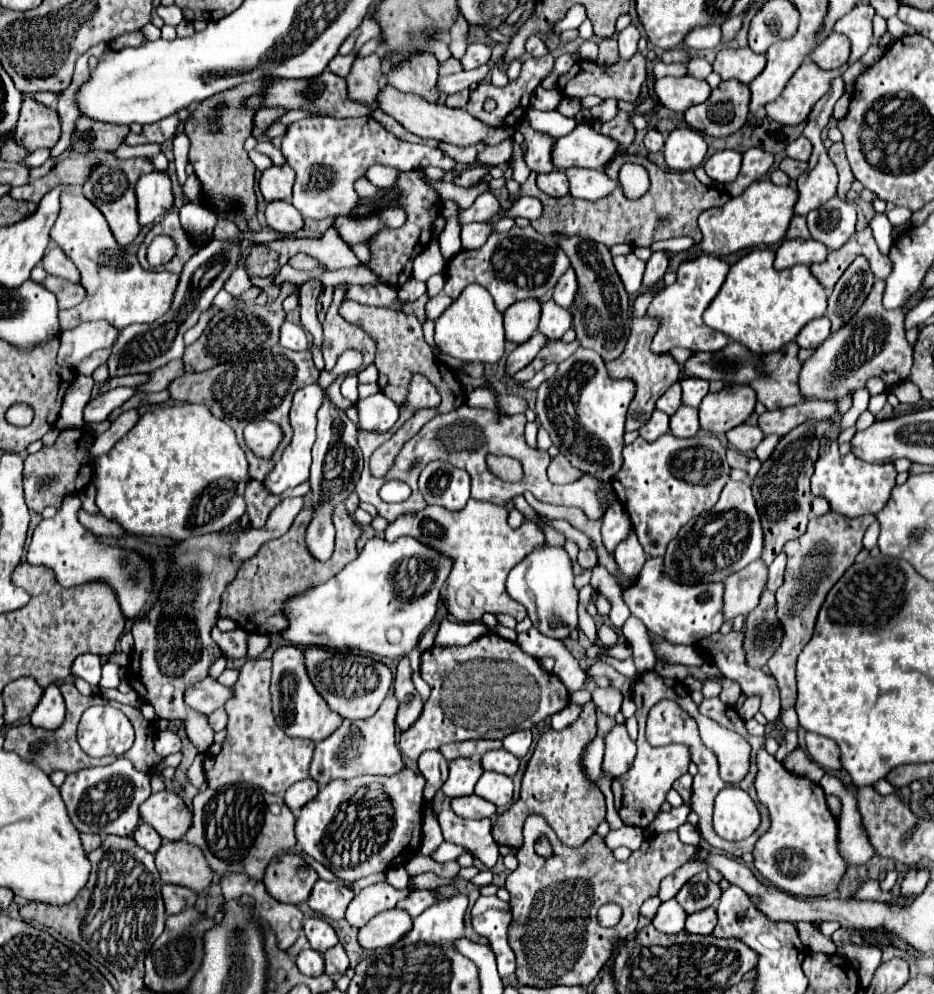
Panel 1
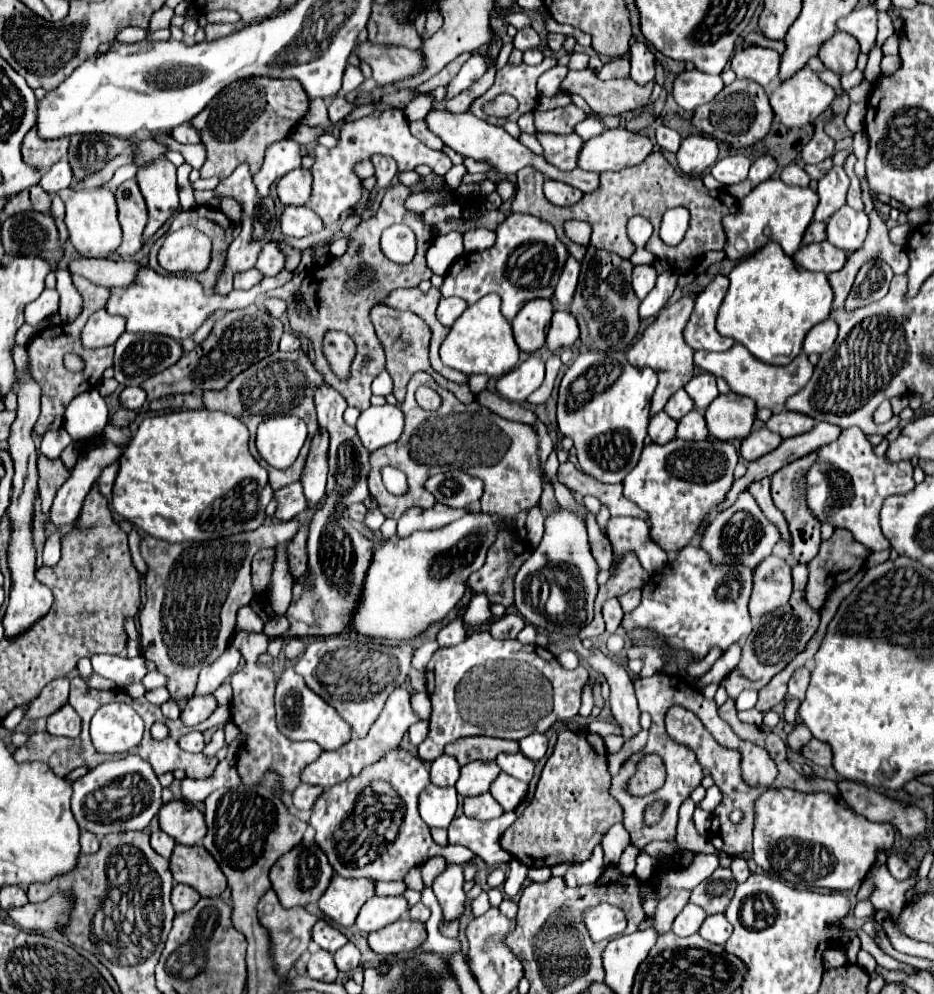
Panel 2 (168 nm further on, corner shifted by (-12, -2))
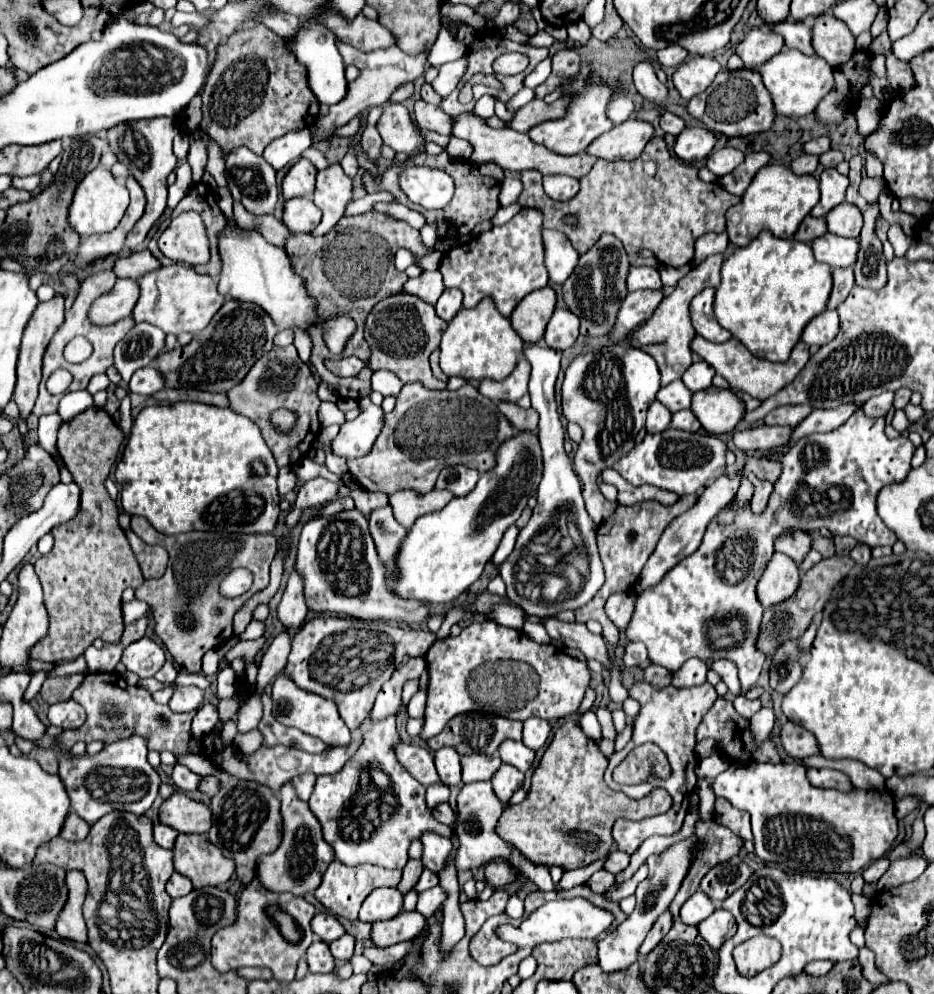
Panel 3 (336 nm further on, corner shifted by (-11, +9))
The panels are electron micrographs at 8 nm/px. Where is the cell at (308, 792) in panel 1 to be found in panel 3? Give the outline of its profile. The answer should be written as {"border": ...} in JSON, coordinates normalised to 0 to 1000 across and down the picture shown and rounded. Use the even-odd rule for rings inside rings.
{"border":[[[337,779],[316,781],[314,791],[316,791],[318,801],[320,801],[322,805],[331,805],[331,801],[333,801],[333,797],[335,797],[335,791],[337,791],[337,785],[339,785],[339,781],[337,781]]]}

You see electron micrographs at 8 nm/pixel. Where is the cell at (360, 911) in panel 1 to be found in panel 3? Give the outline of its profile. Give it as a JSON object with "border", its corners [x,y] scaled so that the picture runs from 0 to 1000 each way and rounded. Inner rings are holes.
{"border":[[[404,893],[389,905],[384,926],[387,928],[416,926],[425,922],[429,913],[431,913],[431,899],[425,893]]]}

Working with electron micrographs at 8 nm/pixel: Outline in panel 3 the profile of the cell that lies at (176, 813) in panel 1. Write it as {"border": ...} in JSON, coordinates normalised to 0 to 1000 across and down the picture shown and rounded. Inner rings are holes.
{"border":[[[190,797],[175,805],[170,813],[170,825],[190,837],[219,839],[226,833],[226,815],[224,811]]]}

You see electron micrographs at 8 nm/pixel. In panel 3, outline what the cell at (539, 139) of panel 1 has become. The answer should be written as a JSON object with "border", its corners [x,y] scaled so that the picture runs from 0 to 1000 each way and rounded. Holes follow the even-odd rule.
{"border":[[[613,80],[613,87],[609,89],[620,89],[620,93],[624,97],[620,97],[616,103],[609,105],[609,115],[601,121],[590,121],[590,123],[579,123],[575,125],[573,129],[566,131],[566,139],[575,145],[581,145],[586,147],[588,151],[596,153],[596,155],[603,155],[603,157],[611,157],[611,155],[620,155],[624,153],[639,137],[643,137],[646,133],[654,131],[656,125],[654,121],[648,117],[648,109],[652,105],[652,99],[661,93],[661,87],[652,87],[648,85],[646,89],[643,87],[635,87],[631,91],[626,91],[626,80]]]}

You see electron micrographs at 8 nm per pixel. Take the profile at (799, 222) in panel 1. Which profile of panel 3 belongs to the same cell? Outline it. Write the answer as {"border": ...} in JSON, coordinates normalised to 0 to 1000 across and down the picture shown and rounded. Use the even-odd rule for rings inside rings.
{"border":[[[864,217],[860,221],[860,225],[855,227],[855,231],[851,233],[851,241],[855,243],[868,243],[875,237],[881,237],[885,233],[885,223],[883,219],[873,219],[873,217]]]}

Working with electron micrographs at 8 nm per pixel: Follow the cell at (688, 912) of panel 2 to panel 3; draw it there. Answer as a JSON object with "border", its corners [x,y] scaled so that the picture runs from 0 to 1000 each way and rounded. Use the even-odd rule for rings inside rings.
{"border":[[[748,895],[748,897],[744,897],[744,901],[740,901],[740,903],[729,911],[727,924],[729,924],[731,930],[744,932],[744,930],[748,930],[753,924],[757,924],[763,915],[766,915],[763,907]]]}

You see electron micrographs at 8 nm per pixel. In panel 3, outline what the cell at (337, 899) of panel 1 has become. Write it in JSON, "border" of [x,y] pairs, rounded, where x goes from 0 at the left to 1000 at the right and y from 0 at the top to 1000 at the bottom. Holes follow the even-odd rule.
{"border":[[[357,865],[352,869],[352,873],[348,875],[348,879],[346,879],[344,891],[337,895],[337,903],[350,915],[354,915],[354,920],[372,924],[372,926],[378,928],[378,926],[382,926],[384,911],[387,911],[387,907],[391,905],[391,901],[395,897],[399,897],[406,891],[425,891],[427,885],[429,885],[427,875],[414,875],[414,873],[408,873],[408,871],[399,871],[399,869],[387,869],[387,871],[374,873],[369,869],[363,869],[361,865]]]}

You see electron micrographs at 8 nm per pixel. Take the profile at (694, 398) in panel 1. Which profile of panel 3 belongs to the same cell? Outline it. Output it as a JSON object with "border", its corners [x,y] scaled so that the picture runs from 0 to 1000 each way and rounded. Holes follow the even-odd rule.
{"border":[[[744,364],[740,366],[733,376],[731,376],[731,386],[740,392],[740,394],[751,394],[755,390],[761,388],[761,382],[766,378],[766,372],[757,366],[757,364]]]}

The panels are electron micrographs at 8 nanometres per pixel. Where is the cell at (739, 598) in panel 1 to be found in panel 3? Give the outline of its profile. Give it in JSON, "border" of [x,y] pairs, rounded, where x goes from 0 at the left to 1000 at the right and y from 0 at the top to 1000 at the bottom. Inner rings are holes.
{"border":[[[828,555],[819,575],[810,586],[810,602],[817,608],[817,612],[821,612],[849,600],[853,590],[855,590],[853,567],[845,559]]]}

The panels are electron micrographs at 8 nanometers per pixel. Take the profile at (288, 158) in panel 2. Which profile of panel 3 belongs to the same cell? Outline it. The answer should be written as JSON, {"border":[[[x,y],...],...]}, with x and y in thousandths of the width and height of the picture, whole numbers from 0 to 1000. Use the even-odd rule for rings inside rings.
{"border":[[[324,129],[324,133],[307,133],[305,137],[292,141],[284,153],[282,159],[286,165],[290,165],[294,171],[301,171],[307,165],[314,165],[322,159],[322,153],[333,147],[333,133]]]}

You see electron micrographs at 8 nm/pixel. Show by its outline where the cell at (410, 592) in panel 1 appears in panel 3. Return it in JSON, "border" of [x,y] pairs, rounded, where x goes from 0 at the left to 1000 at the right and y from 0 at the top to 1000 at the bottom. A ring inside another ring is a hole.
{"border":[[[554,435],[551,441],[543,443],[532,455],[532,469],[515,477],[509,493],[504,493],[500,499],[494,501],[487,499],[474,513],[451,519],[436,533],[421,567],[423,573],[414,571],[414,588],[419,596],[434,604],[459,604],[461,608],[479,608],[491,602],[494,598],[498,598],[502,590],[515,579],[519,567],[532,553],[539,535],[547,527],[551,527],[551,523],[558,519],[560,511],[564,509],[566,499],[575,493],[579,483],[579,469],[581,469],[579,451],[577,451],[577,443],[571,437]]]}

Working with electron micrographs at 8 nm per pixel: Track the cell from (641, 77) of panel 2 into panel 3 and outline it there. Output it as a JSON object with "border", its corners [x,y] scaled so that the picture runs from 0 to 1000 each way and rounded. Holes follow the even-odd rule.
{"border":[[[684,62],[678,68],[678,82],[682,87],[682,93],[697,101],[697,103],[710,103],[714,99],[714,87],[708,85],[701,76],[701,70],[697,66],[697,62]]]}

